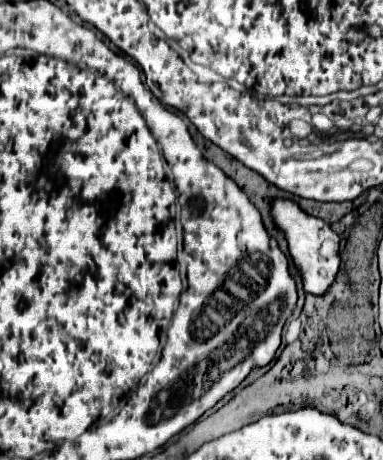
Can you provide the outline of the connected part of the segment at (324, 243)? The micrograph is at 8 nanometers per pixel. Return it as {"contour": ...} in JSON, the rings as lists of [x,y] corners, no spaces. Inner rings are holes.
{"contour":[[[290,198],[270,200],[270,216],[272,216],[274,226],[280,232],[284,232],[284,236],[286,236],[288,252],[292,256],[292,262],[294,262],[298,274],[302,276],[304,290],[310,294],[324,294],[328,290],[328,286],[334,282],[334,276],[340,268],[340,256],[338,256],[340,238],[338,238],[338,234],[332,232],[328,222],[324,222],[322,218],[310,216]]]}

